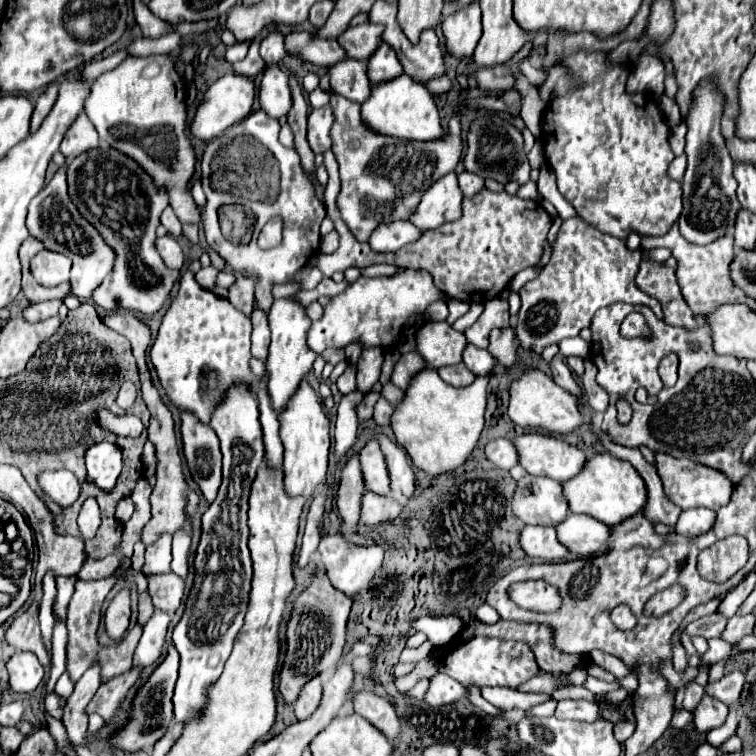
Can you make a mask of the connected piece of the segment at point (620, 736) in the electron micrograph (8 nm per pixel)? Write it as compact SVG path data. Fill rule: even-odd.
M618 722L616 726L614 726L614 736L616 736L616 740L622 744L626 738L630 738L632 734L634 734L634 724L632 722Z

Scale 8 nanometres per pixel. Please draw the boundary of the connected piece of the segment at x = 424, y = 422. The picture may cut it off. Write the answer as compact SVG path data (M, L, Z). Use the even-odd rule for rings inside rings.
M434 368L422 370L412 382L410 388L406 390L406 398L400 406L396 406L396 412L392 416L392 428L396 434L396 440L400 446L406 448L406 452L412 458L412 464L420 470L424 470L430 476L440 476L446 472L454 472L462 464L468 462L470 454L478 446L480 434L484 430L484 412L486 412L486 384L488 378L476 378L472 386L466 388L454 388L448 386Z

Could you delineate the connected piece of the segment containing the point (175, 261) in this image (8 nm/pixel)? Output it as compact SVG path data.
M166 234L164 238L158 238L158 252L160 252L162 260L164 260L170 268L176 268L176 270L182 268L182 264L184 264L184 254L182 254L182 248L180 248L180 244L176 242L174 236Z

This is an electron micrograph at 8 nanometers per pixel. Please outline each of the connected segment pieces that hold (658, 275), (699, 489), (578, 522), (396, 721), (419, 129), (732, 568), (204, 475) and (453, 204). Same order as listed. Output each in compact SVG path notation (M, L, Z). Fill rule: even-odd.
M644 258L640 264L640 272L636 276L638 288L642 288L646 294L654 296L660 300L664 308L664 322L672 326L684 326L684 328L696 328L698 322L694 314L690 312L678 280L676 280L676 270L660 264L656 264L650 258Z
M656 454L656 468L658 468L658 474L660 474L662 482L664 482L666 496L674 504L678 504L682 510L698 508L698 506L718 510L730 500L730 496L734 492L734 484L724 472L702 466L702 464L698 464L698 462L690 460L690 458L674 458L670 454Z
M570 514L562 524L556 526L558 540L570 548L576 558L598 556L606 550L606 542L610 536L610 528L606 524L598 524L598 520L590 516Z
M370 690L356 692L352 698L354 712L364 716L372 726L376 726L388 740L398 738L400 734L400 718L392 704L388 704L384 698L378 698Z
M402 74L386 84L374 84L370 100L362 104L362 120L370 124L380 134L404 138L404 140L440 140L446 136L446 130L442 128L438 108L434 104L434 94L426 90L422 84L410 80L410 76Z
M739 535L717 541L698 558L698 572L708 582L726 582L748 560L748 542Z
M182 412L182 444L192 478L198 482L202 496L214 502L222 482L222 452L216 432L202 424L192 412Z
M450 172L442 176L442 180L436 180L424 192L420 204L410 216L410 222L422 230L438 228L440 224L458 220L460 204L462 204L462 192L458 188L456 172Z

